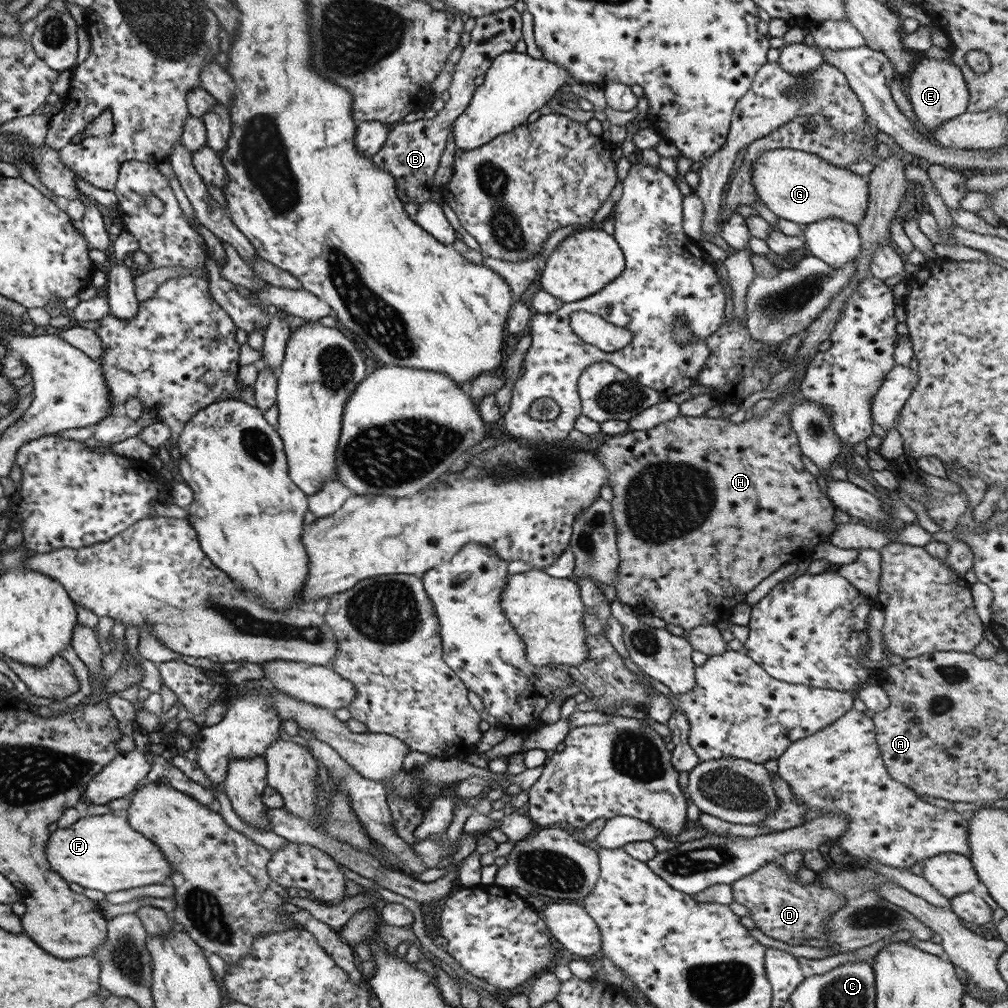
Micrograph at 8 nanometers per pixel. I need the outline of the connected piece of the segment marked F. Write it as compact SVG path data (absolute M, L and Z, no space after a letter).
M102 814L87 816L63 829L55 829L46 840L45 860L47 864L68 884L74 882L81 888L99 890L105 894L125 890L127 888L139 888L147 884L168 883L171 864L165 860L161 849L145 838L141 833L135 832L121 814Z

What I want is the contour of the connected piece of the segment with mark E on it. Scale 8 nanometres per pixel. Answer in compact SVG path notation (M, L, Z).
M924 57L913 66L909 74L906 105L912 116L918 122L923 134L927 137L933 134L933 129L949 120L966 113L968 104L968 90L962 72L950 59L932 59Z

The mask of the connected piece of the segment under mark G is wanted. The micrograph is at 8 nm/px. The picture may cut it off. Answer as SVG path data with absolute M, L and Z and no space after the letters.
M787 148L773 150L759 155L756 163L753 163L752 166L751 181L753 181L753 189L758 200L761 204L767 206L778 218L784 218L789 220L789 222L804 226L831 217L857 226L865 214L869 189L867 180L845 169L837 168L817 155Z

